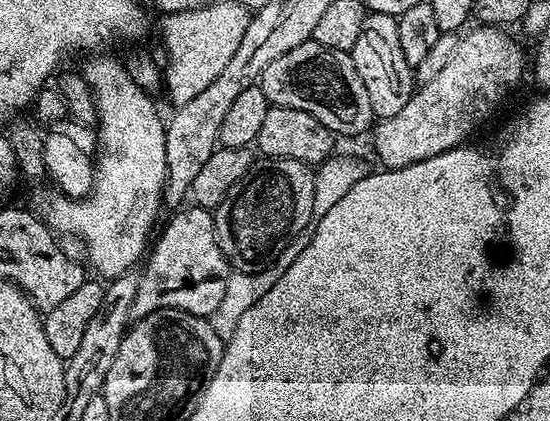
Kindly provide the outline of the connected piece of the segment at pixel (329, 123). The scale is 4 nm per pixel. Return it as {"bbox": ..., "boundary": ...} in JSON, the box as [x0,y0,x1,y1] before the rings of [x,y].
{"bbox":[258,41,373,137],"boundary":[[[307,41],[274,59],[274,63],[262,71],[258,84],[269,106],[281,105],[306,111],[306,115],[314,115],[314,119],[318,119],[318,123],[325,125],[333,135],[356,137],[373,128],[370,98],[366,96],[366,87],[358,71],[354,71],[351,52],[334,51],[322,47],[317,41]]]}

